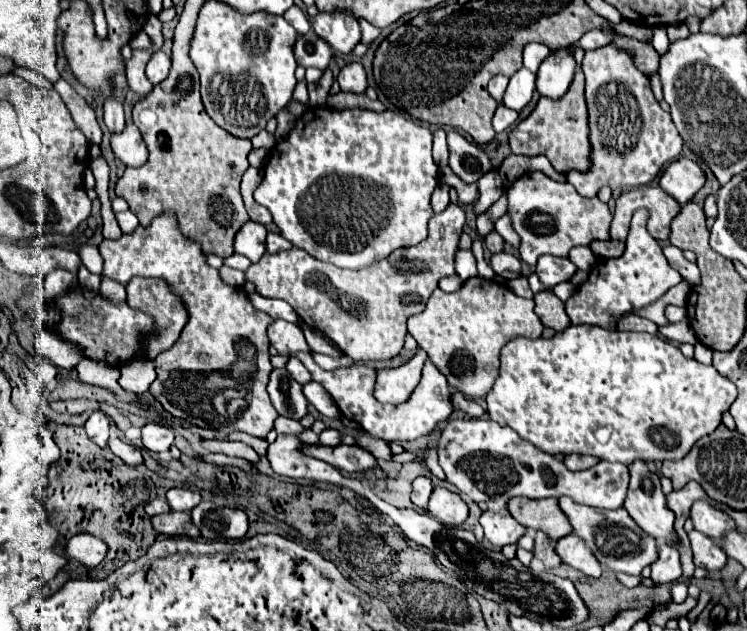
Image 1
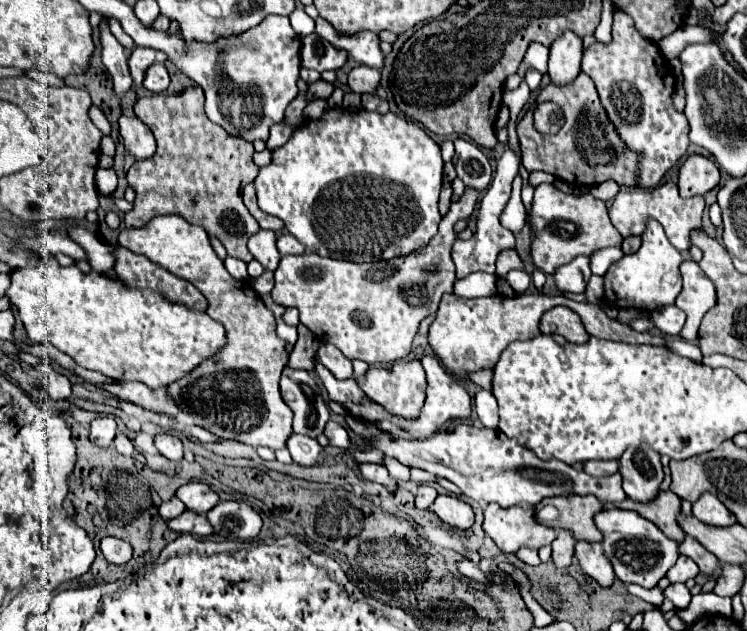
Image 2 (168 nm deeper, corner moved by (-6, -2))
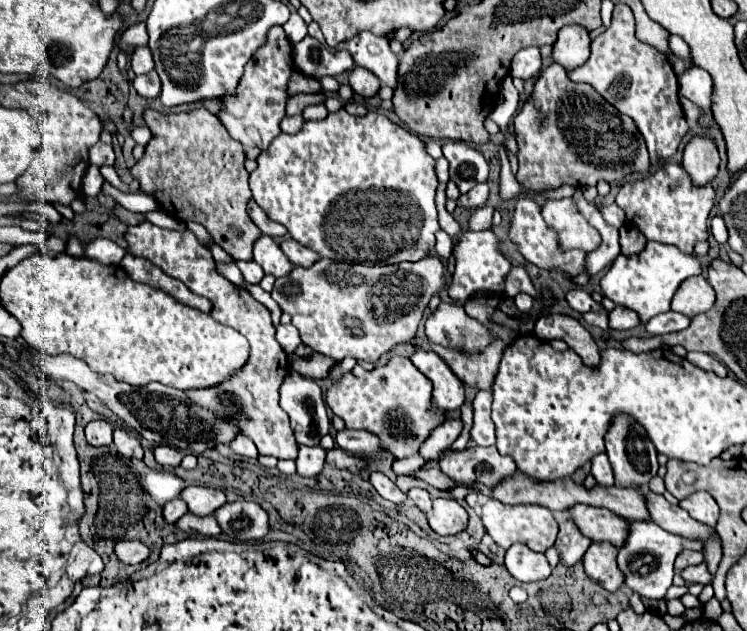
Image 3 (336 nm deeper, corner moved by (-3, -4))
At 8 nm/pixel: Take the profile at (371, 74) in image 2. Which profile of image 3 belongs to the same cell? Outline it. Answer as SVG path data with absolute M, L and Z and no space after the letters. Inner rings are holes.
M356 66L356 68L350 72L350 86L352 86L352 90L354 90L356 94L360 94L360 96L364 96L364 98L370 98L370 96L376 96L376 94L378 94L378 90L380 90L380 80L378 80L372 72Z

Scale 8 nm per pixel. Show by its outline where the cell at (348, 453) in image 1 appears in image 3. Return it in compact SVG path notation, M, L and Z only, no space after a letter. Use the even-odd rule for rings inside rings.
M372 472L370 482L372 482L372 486L378 490L378 494L382 498L386 498L386 500L390 500L394 504L404 504L406 502L406 494L390 478L386 478L382 472Z

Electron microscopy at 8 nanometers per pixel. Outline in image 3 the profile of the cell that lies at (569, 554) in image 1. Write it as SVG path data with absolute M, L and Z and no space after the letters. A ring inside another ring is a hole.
M592 542L584 554L584 568L608 592L616 592L624 584L624 574L616 566L616 546L608 542Z

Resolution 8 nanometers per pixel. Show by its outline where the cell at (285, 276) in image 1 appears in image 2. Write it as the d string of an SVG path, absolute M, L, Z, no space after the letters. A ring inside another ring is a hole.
M467 188L439 222L435 238L425 248L407 256L371 264L321 258L311 252L283 256L275 270L271 298L281 306L295 306L301 322L317 338L321 336L321 342L337 346L351 360L357 358L367 364L387 364L407 358L419 322L437 312L439 300L445 292L453 292L455 264L451 260L451 246L457 238L455 224L457 220L471 216L477 196L477 190Z

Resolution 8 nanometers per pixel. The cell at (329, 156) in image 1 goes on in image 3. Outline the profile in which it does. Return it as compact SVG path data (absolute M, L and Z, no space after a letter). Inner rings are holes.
M344 108L324 120L308 120L296 134L280 134L266 152L258 156L258 168L250 174L250 190L270 220L288 228L288 234L318 256L346 264L386 266L418 262L436 244L438 210L434 192L438 178L434 158L426 154L424 142L390 122L384 114L368 112L358 118Z

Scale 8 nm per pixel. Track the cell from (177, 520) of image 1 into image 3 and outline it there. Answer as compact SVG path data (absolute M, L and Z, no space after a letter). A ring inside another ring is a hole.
M192 512L184 514L176 526L188 534L202 534L202 536L220 536L222 530L214 516L196 516Z

